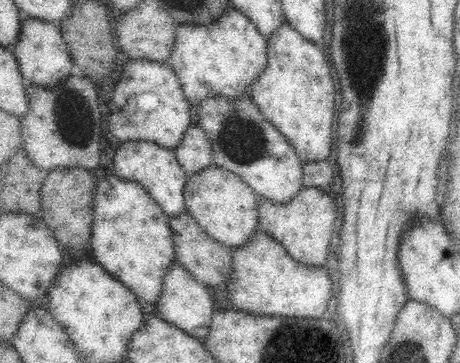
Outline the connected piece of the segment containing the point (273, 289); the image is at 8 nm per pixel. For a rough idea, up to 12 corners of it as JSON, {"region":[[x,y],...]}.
{"region":[[260,228],[232,249],[228,299],[255,317],[320,319],[324,268]]}

